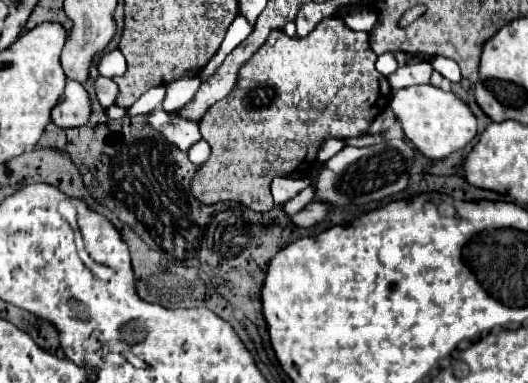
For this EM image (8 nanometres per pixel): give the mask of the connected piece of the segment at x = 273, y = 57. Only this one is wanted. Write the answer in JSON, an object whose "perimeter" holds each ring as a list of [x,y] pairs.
{"perimeter":[[[331,16],[327,20],[321,20],[315,26],[315,30],[311,34],[307,34],[305,38],[299,38],[299,36],[291,38],[283,30],[271,30],[265,46],[259,52],[255,52],[251,56],[251,60],[245,62],[243,68],[239,70],[239,80],[237,80],[233,92],[227,98],[215,102],[207,110],[207,114],[201,118],[201,122],[199,122],[201,136],[211,146],[211,156],[207,158],[207,162],[203,166],[197,168],[195,176],[191,178],[191,192],[193,192],[193,196],[201,204],[207,204],[207,206],[217,204],[217,202],[231,202],[233,200],[233,202],[243,204],[249,210],[255,210],[255,212],[267,212],[267,210],[271,210],[271,208],[267,208],[267,206],[273,206],[273,196],[271,196],[269,186],[271,186],[271,180],[275,176],[307,176],[309,174],[309,168],[317,160],[319,144],[321,144],[323,138],[327,138],[327,134],[335,134],[339,138],[355,138],[355,136],[361,136],[361,134],[367,132],[367,126],[371,124],[371,118],[375,118],[375,114],[379,114],[379,110],[385,110],[387,108],[387,102],[391,98],[391,88],[389,88],[387,80],[383,80],[383,76],[375,70],[375,60],[377,60],[377,56],[369,48],[369,34],[367,32],[347,30],[347,26],[337,16]]]}

